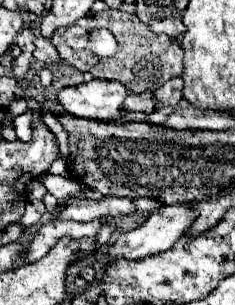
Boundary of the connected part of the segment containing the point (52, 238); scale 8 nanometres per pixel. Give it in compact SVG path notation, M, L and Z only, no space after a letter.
M54 220L48 222L44 226L40 226L40 230L34 234L32 244L28 246L24 258L26 262L36 262L42 256L48 254L48 250L52 250L52 246L64 238L84 238L84 236L98 236L100 230L104 226L104 220L92 220L92 222L72 222L72 220Z

